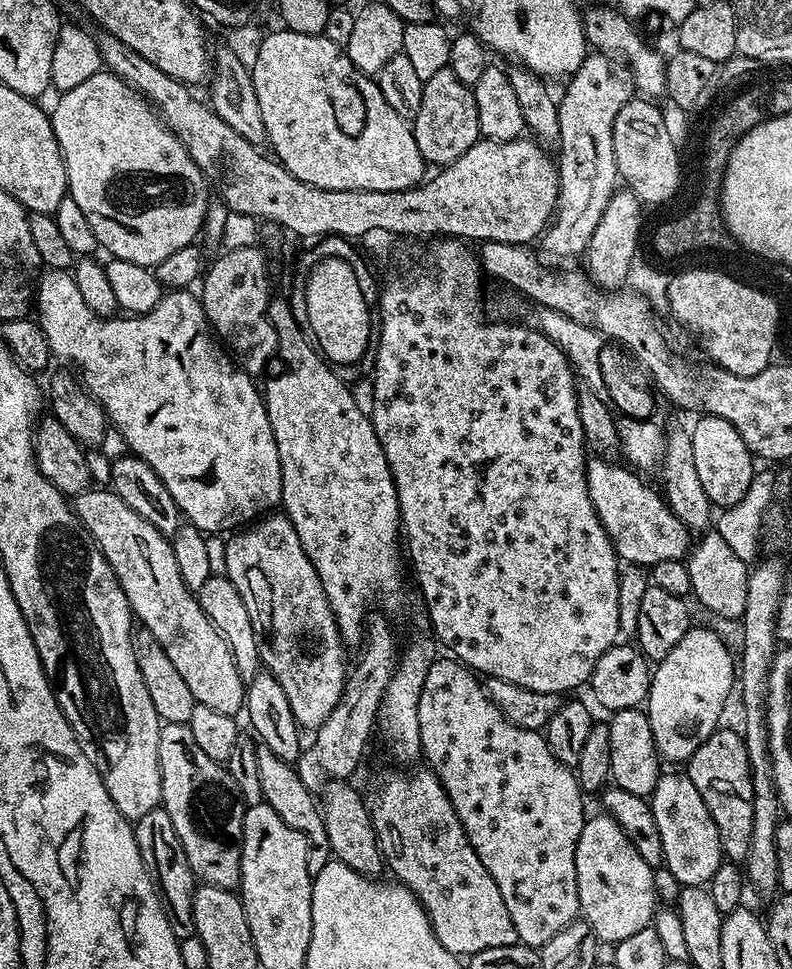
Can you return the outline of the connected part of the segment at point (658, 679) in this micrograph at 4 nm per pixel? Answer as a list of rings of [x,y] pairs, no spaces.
[[[689,627],[681,642],[652,672],[644,711],[648,715],[656,752],[663,761],[686,762],[718,729],[720,713],[736,686],[736,662],[723,640],[708,628]]]

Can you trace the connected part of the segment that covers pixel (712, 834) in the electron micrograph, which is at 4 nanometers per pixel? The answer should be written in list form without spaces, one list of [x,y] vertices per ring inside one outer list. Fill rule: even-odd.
[[[665,771],[654,786],[650,797],[654,822],[658,822],[658,835],[662,838],[663,867],[677,880],[677,885],[698,888],[714,878],[714,870],[722,863],[718,826],[702,802],[702,794],[694,782],[683,772]]]

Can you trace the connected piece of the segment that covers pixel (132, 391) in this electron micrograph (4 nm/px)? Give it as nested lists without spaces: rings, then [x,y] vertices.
[[[50,268],[41,271],[38,277],[34,293],[34,312],[37,312],[35,315],[38,317],[40,328],[46,334],[46,342],[49,350],[52,351],[53,357],[57,361],[59,359],[65,360],[68,364],[76,363],[80,367],[80,372],[78,371],[79,379],[85,389],[91,392],[95,400],[104,408],[104,414],[108,417],[109,425],[117,428],[122,434],[122,438],[126,438],[131,455],[142,458],[154,470],[154,474],[158,474],[158,478],[162,478],[166,490],[170,490],[174,502],[179,506],[183,519],[187,523],[194,525],[205,534],[220,534],[225,531],[223,528],[236,530],[249,522],[255,521],[261,514],[275,509],[272,508],[275,504],[277,507],[281,503],[282,474],[280,473],[278,446],[274,442],[274,430],[270,430],[270,418],[264,405],[261,389],[258,387],[257,381],[248,373],[243,372],[240,365],[218,343],[217,337],[208,324],[208,319],[204,313],[204,305],[201,304],[200,297],[195,291],[165,291],[158,303],[149,312],[132,314],[124,318],[128,320],[120,320],[119,315],[99,316],[94,310],[90,310],[86,306],[86,302],[82,302],[82,293],[78,291],[78,286],[74,282],[71,271],[62,268]]]

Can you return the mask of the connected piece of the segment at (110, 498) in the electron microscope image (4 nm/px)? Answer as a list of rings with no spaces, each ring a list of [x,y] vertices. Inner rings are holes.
[[[92,486],[76,493],[74,511],[77,521],[102,550],[110,570],[114,570],[132,607],[133,617],[139,623],[141,620],[143,631],[154,634],[158,646],[166,650],[166,658],[170,658],[174,670],[182,674],[196,702],[218,710],[218,714],[236,716],[244,706],[246,681],[238,674],[238,666],[234,666],[230,646],[226,646],[210,618],[202,614],[196,593],[182,582],[171,539],[150,526],[142,514],[130,510],[118,493],[104,486]]]

